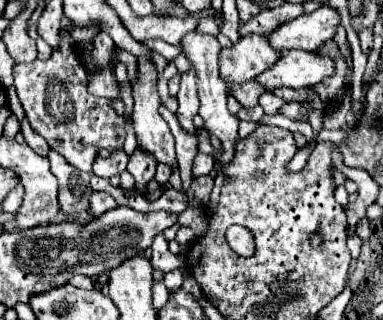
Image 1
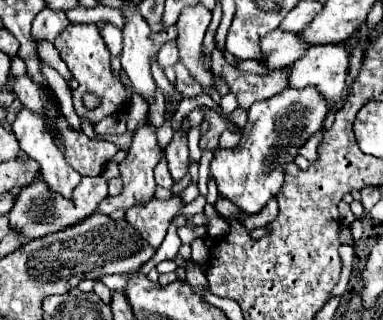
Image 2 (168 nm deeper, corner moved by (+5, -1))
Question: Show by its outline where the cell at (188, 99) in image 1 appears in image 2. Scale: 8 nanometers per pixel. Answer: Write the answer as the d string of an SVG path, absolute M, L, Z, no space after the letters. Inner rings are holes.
M176 128L170 144L166 146L166 162L168 162L168 168L170 168L174 182L180 182L186 174L186 166L188 166L186 140L188 140L188 132L184 128Z

